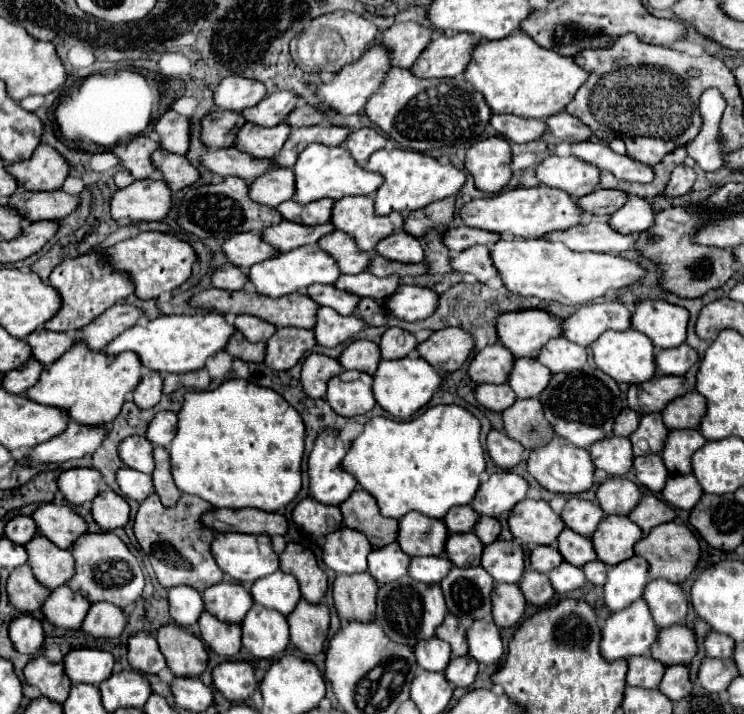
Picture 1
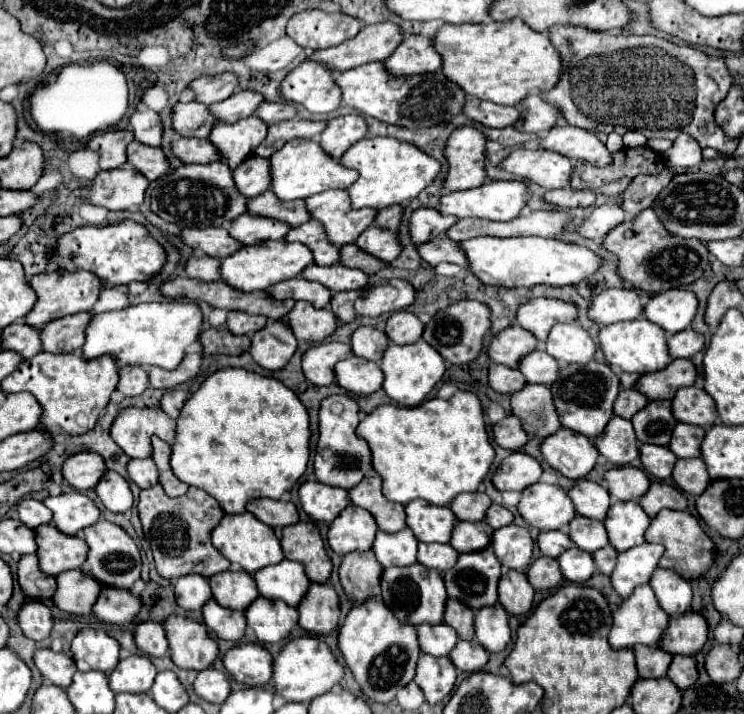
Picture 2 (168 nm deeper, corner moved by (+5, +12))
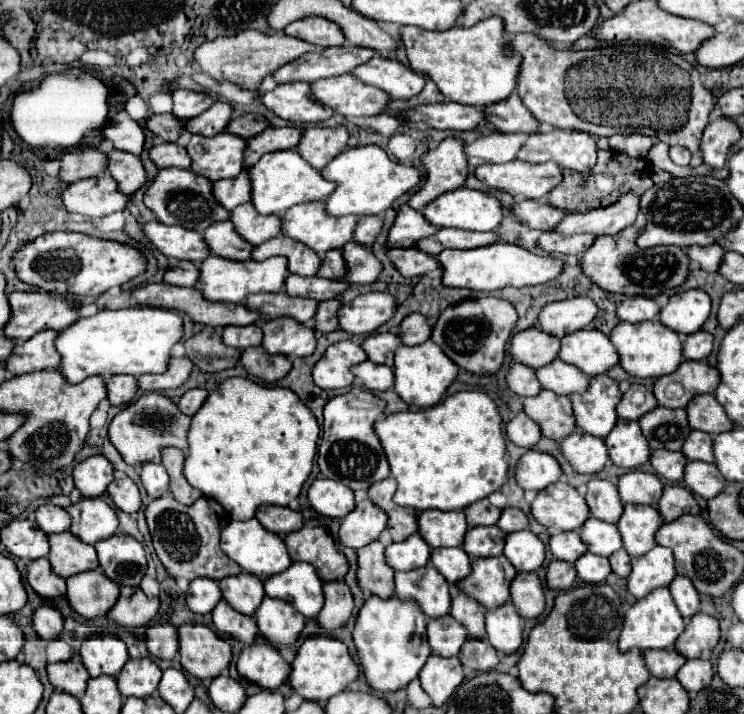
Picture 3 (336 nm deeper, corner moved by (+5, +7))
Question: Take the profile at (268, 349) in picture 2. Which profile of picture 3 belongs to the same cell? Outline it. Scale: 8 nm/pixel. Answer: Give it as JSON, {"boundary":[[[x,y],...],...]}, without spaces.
{"boundary":[[[263,347],[243,349],[241,363],[249,375],[259,377],[265,383],[279,381],[291,371],[291,361],[287,357],[271,357],[269,353],[263,353]]]}

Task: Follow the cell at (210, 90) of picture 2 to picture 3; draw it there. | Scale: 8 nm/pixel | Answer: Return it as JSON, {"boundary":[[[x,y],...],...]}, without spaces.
{"boundary":[[[177,89],[171,93],[171,97],[173,97],[171,113],[181,121],[203,113],[203,109],[209,109],[209,105],[215,103],[213,97],[207,97],[203,93],[193,93],[187,89]]]}

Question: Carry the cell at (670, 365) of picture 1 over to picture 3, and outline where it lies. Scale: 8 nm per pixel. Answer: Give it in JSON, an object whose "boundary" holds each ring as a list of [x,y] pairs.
{"boundary":[[[697,331],[685,337],[683,355],[685,359],[705,359],[713,349],[713,335],[709,331]]]}

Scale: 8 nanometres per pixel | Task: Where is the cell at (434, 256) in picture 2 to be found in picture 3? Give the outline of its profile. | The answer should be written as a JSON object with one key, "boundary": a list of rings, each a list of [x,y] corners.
{"boundary":[[[415,247],[389,249],[387,257],[403,277],[421,277],[433,269],[439,269],[439,261],[435,257],[427,257],[427,253]]]}

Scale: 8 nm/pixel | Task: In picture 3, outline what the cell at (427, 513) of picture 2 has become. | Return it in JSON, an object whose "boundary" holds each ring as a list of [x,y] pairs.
{"boundary":[[[427,509],[419,513],[419,535],[431,547],[463,547],[467,529],[463,511]]]}

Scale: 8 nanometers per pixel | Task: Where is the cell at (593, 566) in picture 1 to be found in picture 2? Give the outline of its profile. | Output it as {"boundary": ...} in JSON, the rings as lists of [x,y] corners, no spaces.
{"boundary":[[[603,546],[599,552],[595,552],[593,560],[595,560],[597,570],[601,574],[611,574],[611,568],[615,566],[615,556],[617,556],[617,552],[611,546]]]}

